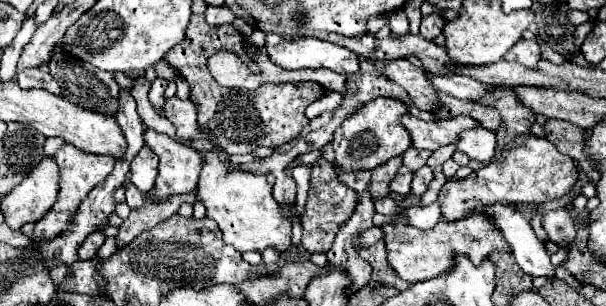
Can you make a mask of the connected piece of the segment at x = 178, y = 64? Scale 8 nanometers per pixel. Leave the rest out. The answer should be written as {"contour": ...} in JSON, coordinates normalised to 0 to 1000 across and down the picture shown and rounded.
{"contour":[[[315,52],[312,92],[305,98],[305,131],[292,144],[292,157],[282,157],[282,170],[272,183],[272,196],[292,222],[295,248],[309,261],[315,307],[312,327],[325,346],[328,386],[325,405],[332,418],[342,418],[351,438],[351,464],[368,484],[375,503],[411,503],[414,490],[427,477],[457,484],[477,458],[483,458],[500,412],[510,399],[503,386],[503,353],[526,327],[536,307],[536,288],[523,268],[493,268],[493,275],[431,275],[424,294],[388,294],[361,281],[358,261],[348,248],[342,222],[342,190],[351,183],[361,163],[391,170],[401,209],[411,216],[414,235],[424,242],[427,216],[417,203],[417,190],[404,170],[404,131],[401,118],[381,85],[361,85],[348,92],[338,72],[338,52]]]}

